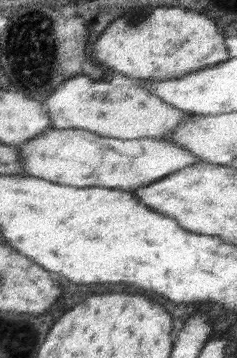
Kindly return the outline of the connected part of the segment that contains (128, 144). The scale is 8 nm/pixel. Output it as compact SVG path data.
M48 129L18 146L25 174L76 187L108 187L133 191L167 174L202 163L195 154L167 139L112 138L84 129Z

